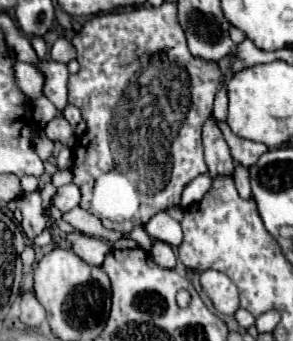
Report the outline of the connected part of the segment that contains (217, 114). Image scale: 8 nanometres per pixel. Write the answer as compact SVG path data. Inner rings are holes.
M224 86L224 88L216 94L214 110L212 110L214 118L216 118L216 120L220 120L220 122L224 122L224 120L226 120L226 104L228 104L228 98L226 98L226 86Z

